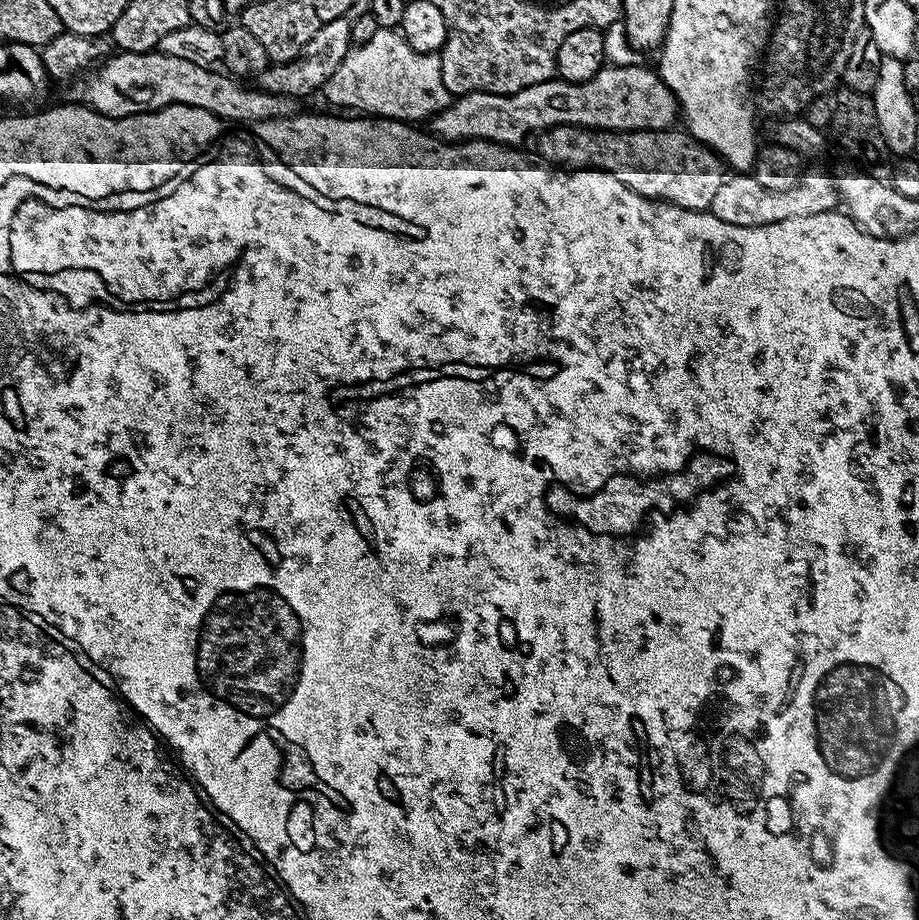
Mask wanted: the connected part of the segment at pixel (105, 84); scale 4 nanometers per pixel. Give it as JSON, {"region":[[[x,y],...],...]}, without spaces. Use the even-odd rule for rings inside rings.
{"region":[[[153,50],[150,52],[121,52],[117,51],[115,54],[109,55],[107,59],[103,61],[96,69],[93,69],[88,75],[90,75],[84,82],[84,96],[86,98],[85,103],[92,108],[93,111],[99,112],[101,116],[114,117],[120,119],[122,117],[128,117],[133,115],[140,115],[143,112],[154,112],[158,109],[168,107],[172,104],[182,104],[194,106],[198,109],[204,109],[210,114],[219,116],[221,120],[225,122],[233,122],[232,120],[252,120],[248,122],[259,122],[261,120],[276,120],[280,116],[291,116],[297,111],[297,101],[290,96],[279,96],[273,92],[262,92],[259,90],[253,90],[253,92],[247,92],[243,88],[239,79],[233,78],[231,75],[225,74],[223,71],[203,68],[202,66],[194,66],[194,62],[185,62],[182,58],[170,58],[170,54],[161,52],[159,50]]]}

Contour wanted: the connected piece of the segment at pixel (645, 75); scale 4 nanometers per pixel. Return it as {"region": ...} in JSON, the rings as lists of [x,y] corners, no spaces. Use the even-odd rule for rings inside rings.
{"region":[[[640,64],[630,66],[606,66],[594,78],[586,82],[571,84],[559,78],[553,78],[535,84],[529,88],[518,90],[509,96],[499,96],[489,92],[471,92],[465,96],[457,96],[449,108],[443,108],[431,117],[432,128],[444,140],[452,142],[487,142],[501,146],[516,146],[528,135],[539,133],[546,128],[559,124],[570,124],[574,128],[590,128],[610,132],[663,132],[671,129],[678,120],[676,96],[662,82],[659,71],[644,68]]]}

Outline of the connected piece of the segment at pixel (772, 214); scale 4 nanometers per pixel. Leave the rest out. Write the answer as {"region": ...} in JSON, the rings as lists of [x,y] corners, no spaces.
{"region":[[[805,171],[794,187],[781,192],[766,190],[766,186],[762,186],[762,182],[758,182],[755,175],[732,174],[724,179],[722,186],[718,186],[710,210],[718,218],[722,218],[722,222],[730,222],[734,226],[766,226],[782,222],[786,218],[806,218],[810,214],[830,212],[837,204],[835,179],[824,172]]]}

